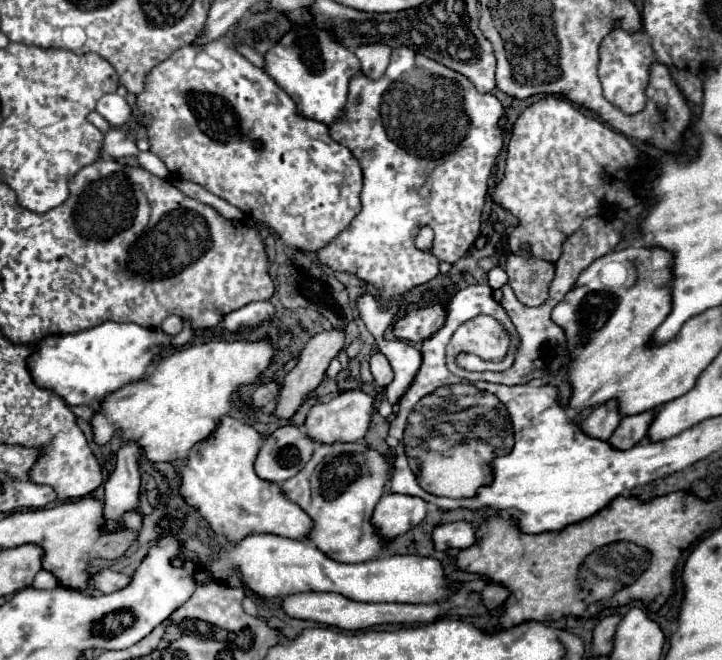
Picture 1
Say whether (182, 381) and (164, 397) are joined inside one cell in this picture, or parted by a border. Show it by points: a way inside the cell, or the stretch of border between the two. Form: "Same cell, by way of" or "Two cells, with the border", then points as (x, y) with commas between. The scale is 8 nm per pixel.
Same cell, by way of (167, 400)

